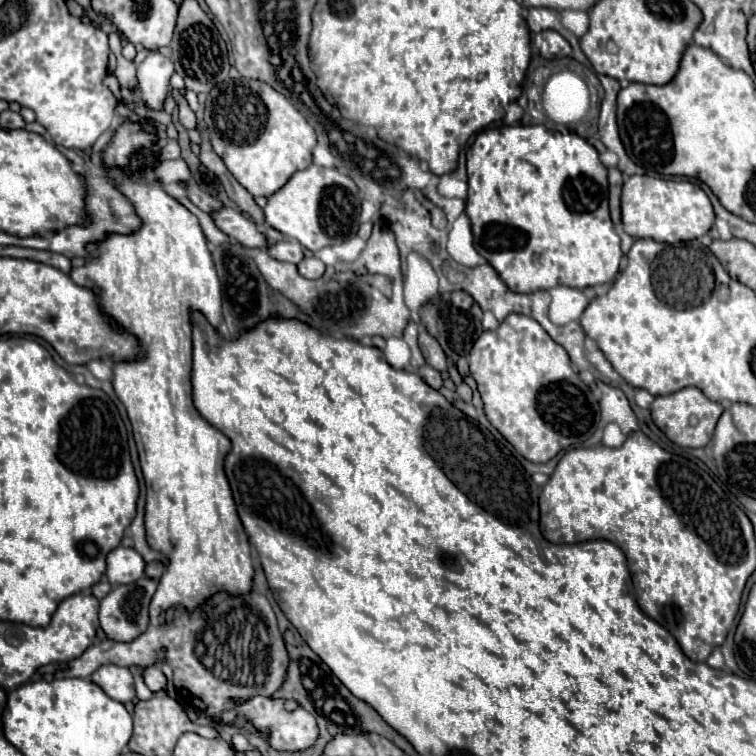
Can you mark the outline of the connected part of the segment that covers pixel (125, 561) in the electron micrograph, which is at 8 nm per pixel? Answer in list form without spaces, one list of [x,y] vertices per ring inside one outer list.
[[[118,546],[106,556],[106,578],[112,586],[130,584],[144,576],[146,562],[134,548]]]

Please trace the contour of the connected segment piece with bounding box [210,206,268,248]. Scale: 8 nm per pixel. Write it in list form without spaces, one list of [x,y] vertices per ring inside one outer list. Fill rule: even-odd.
[[[222,206],[220,210],[214,210],[210,212],[214,224],[230,238],[238,240],[240,244],[248,246],[248,248],[266,248],[268,246],[268,240],[264,234],[260,234],[258,226],[248,220],[242,212],[234,210],[234,208],[228,208],[228,206]]]

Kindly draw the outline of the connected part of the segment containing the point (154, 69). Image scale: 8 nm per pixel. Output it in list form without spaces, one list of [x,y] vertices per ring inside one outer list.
[[[152,52],[138,66],[136,96],[140,96],[148,108],[162,110],[164,98],[168,94],[168,80],[170,80],[172,72],[174,72],[172,60],[168,56],[162,56],[160,52]]]

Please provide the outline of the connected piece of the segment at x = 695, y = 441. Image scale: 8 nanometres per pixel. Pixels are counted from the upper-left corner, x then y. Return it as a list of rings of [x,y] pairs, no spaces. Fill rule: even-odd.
[[[682,388],[666,396],[656,396],[652,402],[654,424],[664,432],[664,436],[670,442],[684,448],[704,448],[710,442],[714,434],[714,426],[722,412],[724,412],[722,404],[708,400],[698,388]]]

